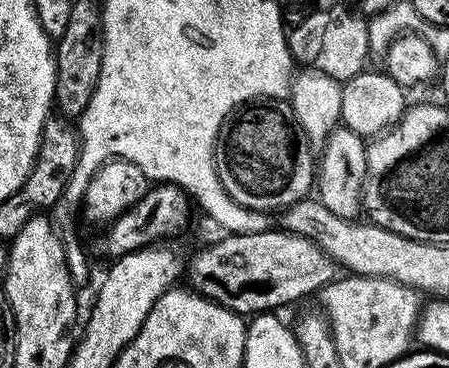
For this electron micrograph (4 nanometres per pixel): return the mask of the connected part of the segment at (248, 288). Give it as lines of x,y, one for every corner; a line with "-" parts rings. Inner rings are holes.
284,229
261,232
225,233
210,247
187,259
188,286
202,295
236,311
242,317
273,313
277,307
297,303
304,295
320,292
338,278
339,267
315,241

